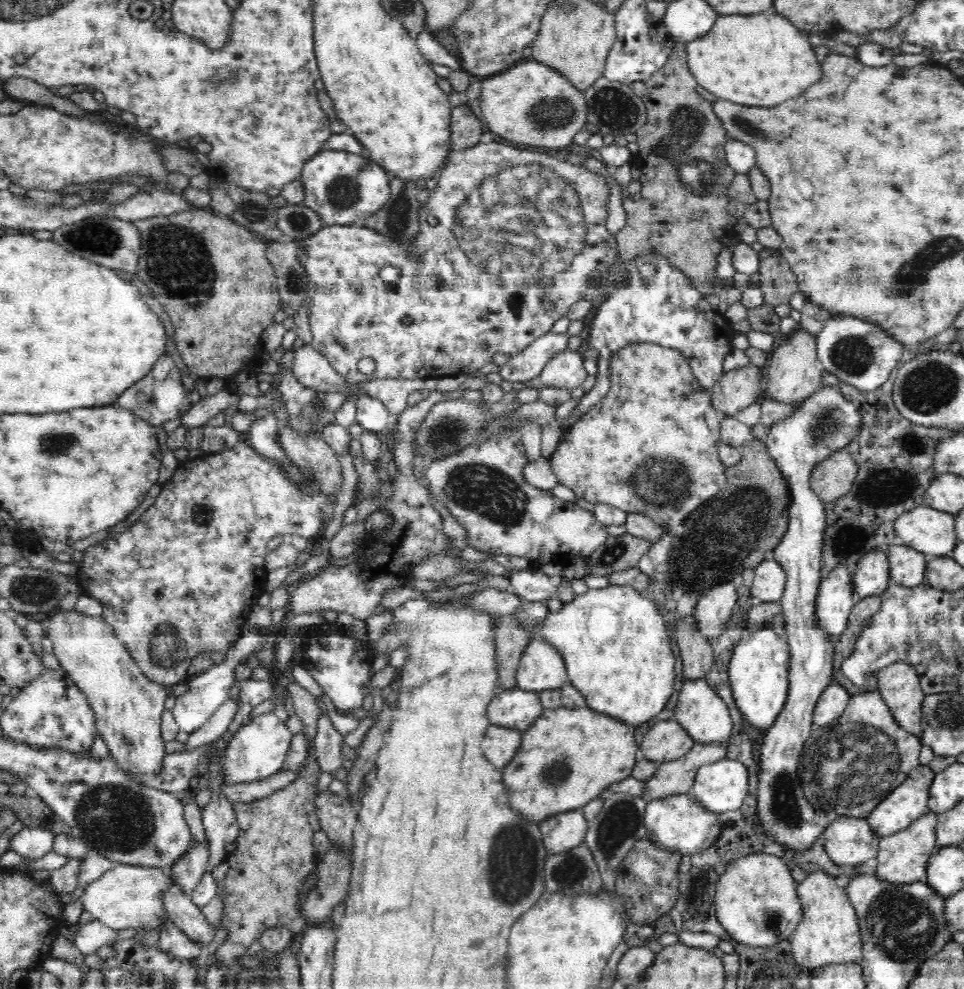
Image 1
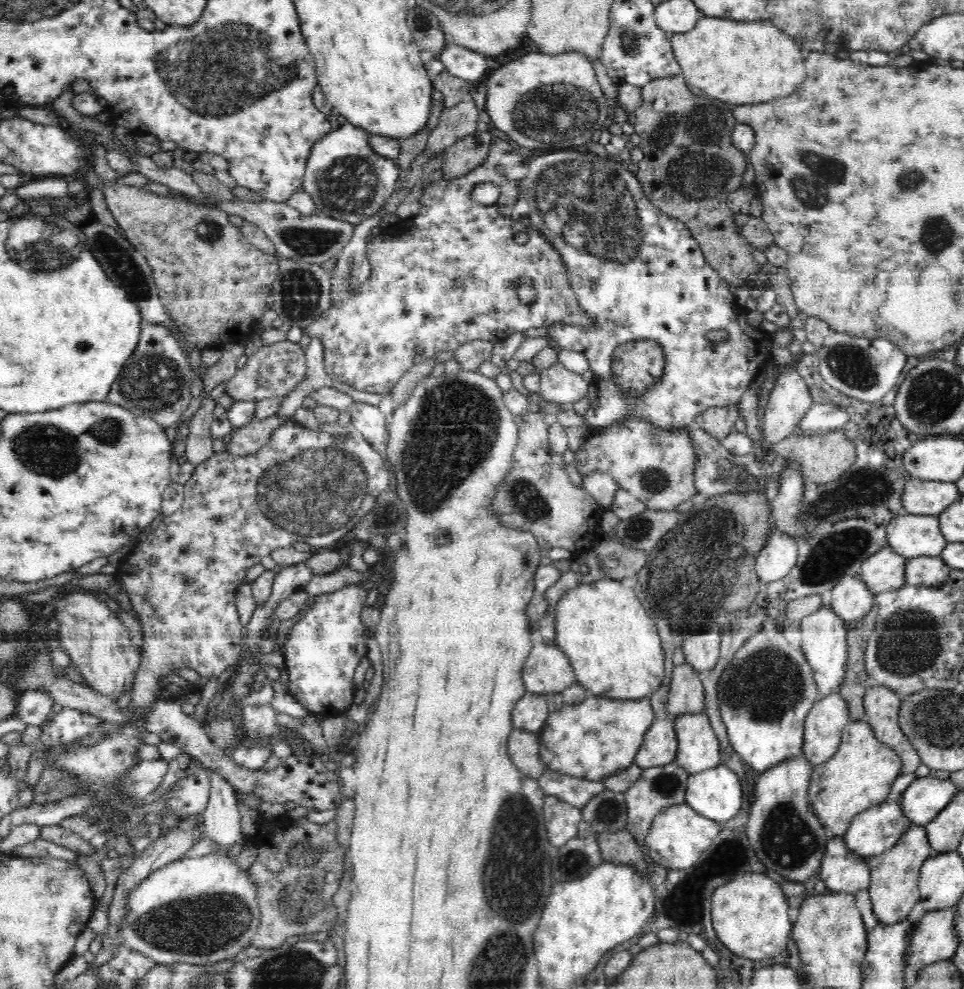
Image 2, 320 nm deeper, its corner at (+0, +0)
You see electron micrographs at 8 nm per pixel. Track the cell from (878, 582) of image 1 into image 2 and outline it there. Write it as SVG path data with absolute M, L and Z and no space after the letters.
M858 574L838 578L829 596L829 607L850 627L870 612L875 595Z

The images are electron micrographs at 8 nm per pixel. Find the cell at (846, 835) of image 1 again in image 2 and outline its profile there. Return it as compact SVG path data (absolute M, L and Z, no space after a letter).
M831 835L826 842L826 852L822 866L819 869L819 877L828 887L830 893L844 892L850 895L858 894L858 890L869 888L871 874L867 859L848 850L843 837Z

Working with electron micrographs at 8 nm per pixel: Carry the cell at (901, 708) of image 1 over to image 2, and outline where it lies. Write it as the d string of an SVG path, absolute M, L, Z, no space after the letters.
M886 685L874 686L868 689L864 696L866 718L871 722L875 736L883 744L896 749L902 759L900 774L910 774L920 766L921 758L907 734L899 728L899 708L902 698Z

